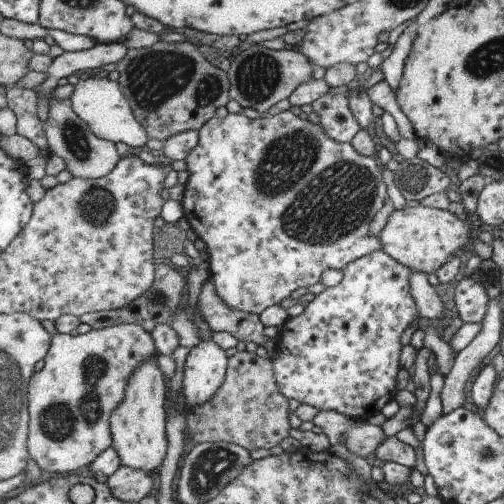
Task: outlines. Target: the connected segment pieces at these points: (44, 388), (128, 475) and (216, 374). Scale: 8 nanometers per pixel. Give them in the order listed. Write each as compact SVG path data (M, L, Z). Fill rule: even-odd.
M120 324L115 327L108 327L105 329L93 329L85 335L69 336L68 333L56 332L52 336L52 346L50 355L46 357L43 364L34 375L34 380L31 380L31 388L28 389L29 401L28 409L31 410L31 435L29 437L28 450L31 452L31 460L33 460L41 471L55 473L55 474L73 474L85 471L99 456L103 455L113 445L112 429L110 426L111 416L126 399L126 389L129 387L130 380L133 379L134 373L141 367L148 359L153 359L158 353L158 348L155 345L154 338L151 333L143 329L141 325L137 324Z
M121 466L113 476L105 479L109 488L120 500L126 502L141 502L148 496L155 486L153 476L143 470L135 470L128 466Z
M205 340L190 353L184 371L183 395L185 407L208 403L226 383L229 368L227 352Z

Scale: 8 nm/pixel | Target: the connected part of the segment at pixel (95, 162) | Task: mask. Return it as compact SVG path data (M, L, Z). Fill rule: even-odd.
M52 91L48 98L50 114L45 128L49 150L67 160L67 169L74 175L73 177L97 179L110 174L122 160L120 153L117 152L117 146L112 141L101 139L93 133L90 125L74 112L71 98L60 100L55 91Z

